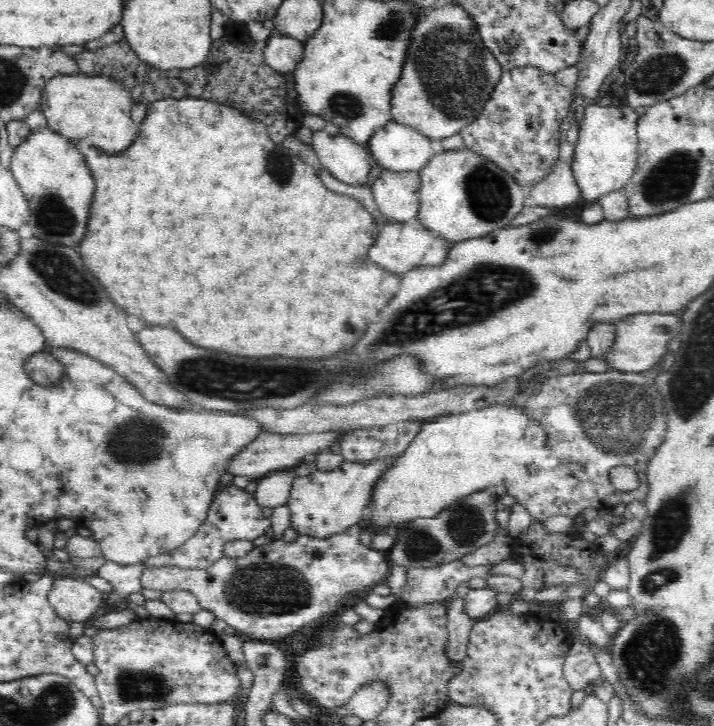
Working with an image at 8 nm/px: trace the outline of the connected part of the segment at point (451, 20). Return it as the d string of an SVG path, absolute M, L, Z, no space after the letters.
M452 1L427 9L417 16L409 30L409 43L401 64L399 77L389 90L389 107L393 121L412 127L431 140L444 140L448 136L456 135L464 125L474 120L502 72L500 65L481 42L469 14Z

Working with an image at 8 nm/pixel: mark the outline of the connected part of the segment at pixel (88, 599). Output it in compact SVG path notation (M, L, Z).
M60 575L53 578L47 597L66 622L89 625L99 609L102 593L79 577Z

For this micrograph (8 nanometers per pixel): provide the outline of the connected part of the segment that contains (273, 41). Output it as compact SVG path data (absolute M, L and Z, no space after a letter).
M270 28L264 41L263 55L265 63L278 73L289 75L300 62L303 43Z

